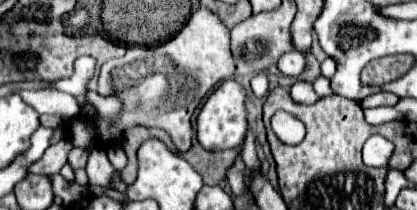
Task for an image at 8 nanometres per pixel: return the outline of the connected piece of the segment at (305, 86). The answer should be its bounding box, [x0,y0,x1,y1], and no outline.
[289,81,319,105]

